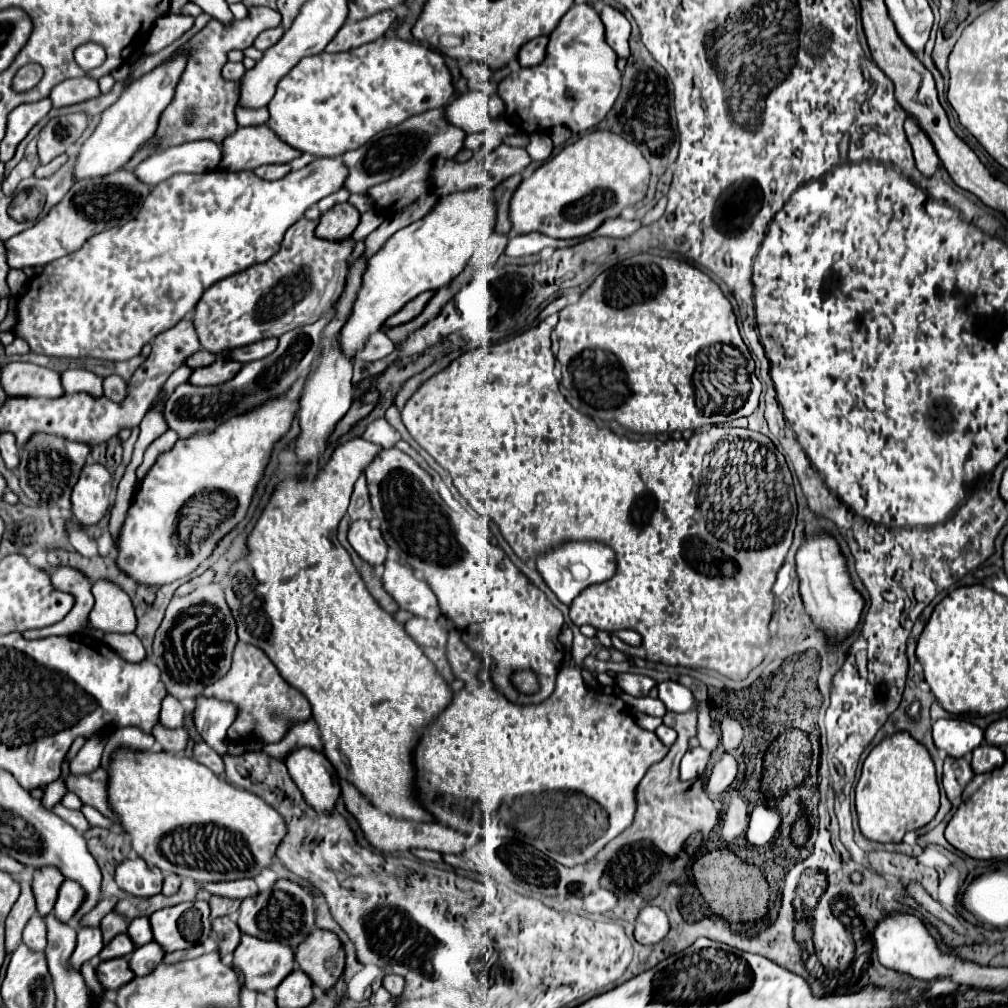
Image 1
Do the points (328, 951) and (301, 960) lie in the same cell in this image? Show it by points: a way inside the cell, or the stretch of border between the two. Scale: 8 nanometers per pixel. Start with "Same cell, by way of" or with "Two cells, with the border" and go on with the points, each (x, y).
Same cell, by way of (313, 954)

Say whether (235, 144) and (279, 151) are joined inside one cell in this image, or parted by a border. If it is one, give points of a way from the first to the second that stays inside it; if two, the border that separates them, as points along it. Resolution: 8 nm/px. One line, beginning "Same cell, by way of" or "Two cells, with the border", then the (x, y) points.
Same cell, by way of (257, 150)

